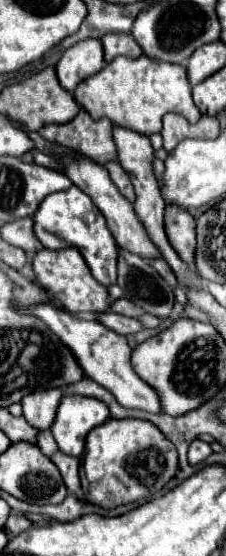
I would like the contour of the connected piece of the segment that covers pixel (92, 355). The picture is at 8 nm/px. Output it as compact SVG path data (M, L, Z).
M38 305L38 307L30 307L30 309L20 309L20 311L32 313L38 319L42 319L62 339L62 343L66 343L74 351L76 359L80 359L80 367L84 369L86 377L98 381L102 387L106 387L110 393L114 393L114 397L118 399L118 403L122 403L122 407L142 409L148 413L162 413L158 393L144 379L140 379L132 369L130 347L126 343L126 337L102 327L98 321L76 319L70 313L60 311L60 307L56 307L56 305Z

